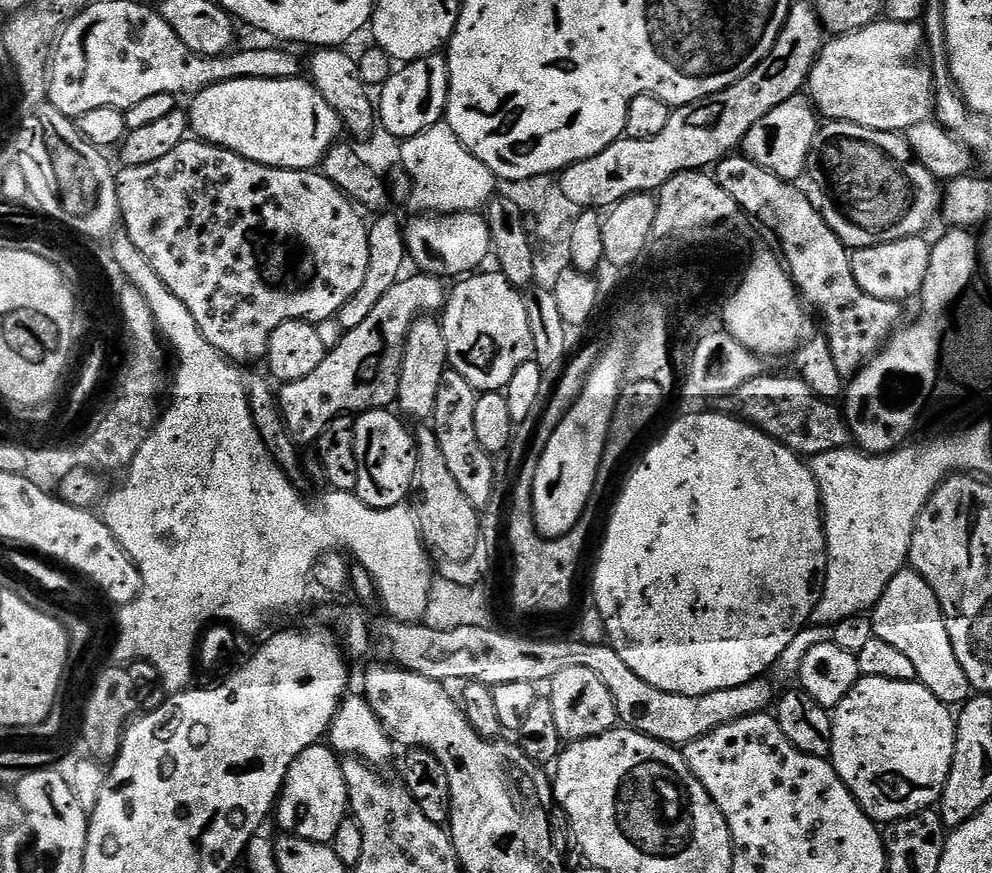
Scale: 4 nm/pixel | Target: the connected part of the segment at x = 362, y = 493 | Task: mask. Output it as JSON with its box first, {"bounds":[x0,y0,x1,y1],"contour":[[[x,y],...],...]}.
{"bounds":[354,408,417,510],"contour":[[[372,408],[361,412],[354,420],[354,454],[358,454],[358,486],[355,499],[362,501],[367,508],[385,510],[384,508],[396,508],[408,496],[408,487],[413,487],[417,479],[417,437],[403,424],[395,411],[382,408]]]}

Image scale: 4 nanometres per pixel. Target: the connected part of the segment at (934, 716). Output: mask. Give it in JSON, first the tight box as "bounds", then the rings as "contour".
{"bounds":[830,676,956,822],"contour":[[[861,676],[850,694],[846,694],[846,698],[842,698],[842,702],[832,712],[830,763],[832,769],[840,775],[843,784],[852,791],[860,809],[871,820],[895,822],[939,805],[946,780],[950,778],[955,741],[956,722],[953,709],[934,698],[926,685],[916,680],[894,682],[890,678]]]}

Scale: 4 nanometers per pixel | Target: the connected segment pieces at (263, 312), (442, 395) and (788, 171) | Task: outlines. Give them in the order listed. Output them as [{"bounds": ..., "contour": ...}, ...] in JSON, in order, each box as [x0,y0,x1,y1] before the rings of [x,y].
[{"bounds":[116,138,370,366],"contour":[[[199,138],[183,140],[166,158],[158,158],[158,162],[146,162],[146,166],[121,167],[116,172],[116,189],[118,190],[118,212],[124,215],[123,231],[146,254],[150,266],[158,273],[158,278],[166,282],[166,286],[194,314],[194,322],[198,322],[198,330],[202,330],[202,338],[210,342],[210,346],[217,348],[221,354],[237,365],[244,366],[247,360],[263,361],[268,355],[268,340],[272,332],[282,322],[291,320],[306,320],[309,322],[330,321],[340,312],[344,304],[350,302],[363,289],[366,282],[368,267],[370,266],[370,246],[368,245],[368,231],[366,224],[360,221],[361,213],[357,205],[353,204],[344,193],[338,191],[316,170],[295,172],[293,168],[271,168],[258,162],[250,162],[238,154],[216,144],[206,144]]]},{"bounds":[434,370,496,510],"contour":[[[451,370],[444,373],[444,385],[440,387],[438,402],[436,403],[436,414],[434,417],[434,431],[437,442],[445,454],[447,469],[450,470],[458,489],[466,496],[469,502],[477,510],[484,507],[492,500],[496,492],[496,468],[493,457],[478,442],[478,434],[474,434],[474,406],[478,393],[475,388],[462,378],[462,374]]]},{"bounds":[742,95,822,182],"contour":[[[798,95],[782,102],[782,106],[778,106],[770,114],[766,114],[766,118],[762,118],[762,122],[758,122],[752,127],[746,134],[742,145],[745,157],[782,180],[793,182],[800,180],[798,178],[803,174],[808,160],[810,164],[816,134],[822,127],[815,107],[806,100],[804,104],[804,100],[803,95]]]}]

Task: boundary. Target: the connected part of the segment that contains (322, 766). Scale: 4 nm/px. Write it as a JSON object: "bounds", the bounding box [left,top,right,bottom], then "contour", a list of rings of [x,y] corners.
{"bounds":[274,743,349,844],"contour":[[[323,743],[302,750],[302,754],[298,754],[295,762],[288,767],[284,787],[280,789],[280,795],[274,805],[275,827],[281,833],[291,834],[303,840],[331,844],[334,834],[338,834],[338,826],[342,826],[342,822],[349,812],[348,791],[346,790],[346,778],[341,757]]]}

